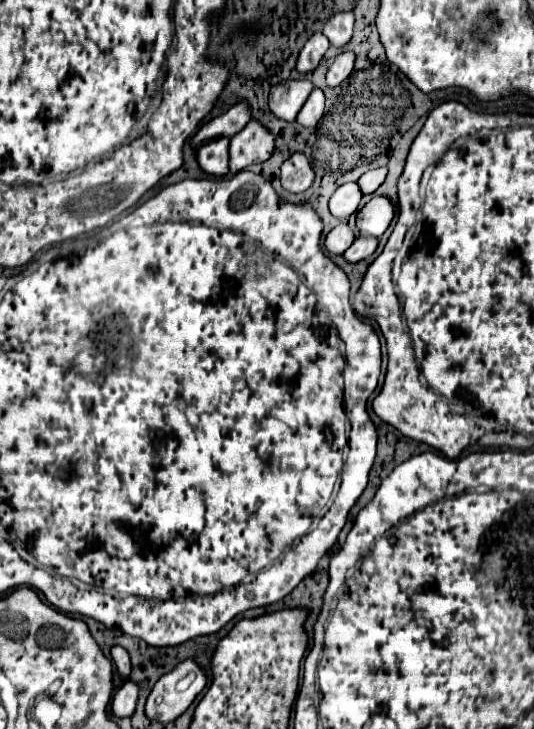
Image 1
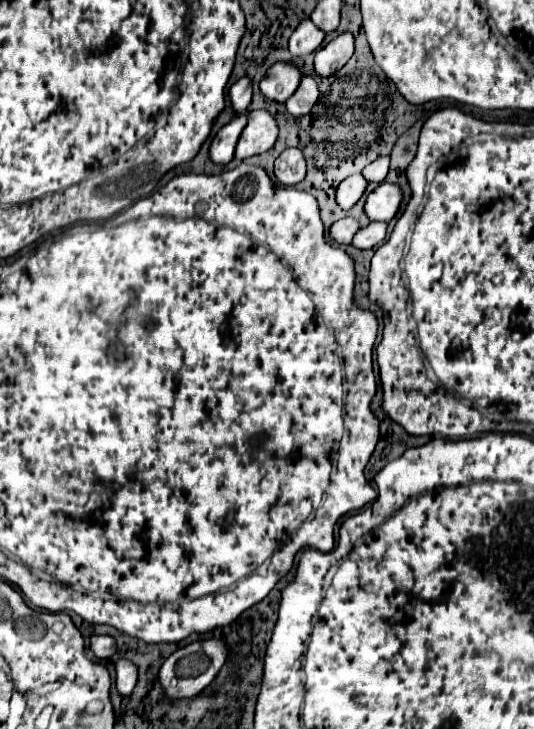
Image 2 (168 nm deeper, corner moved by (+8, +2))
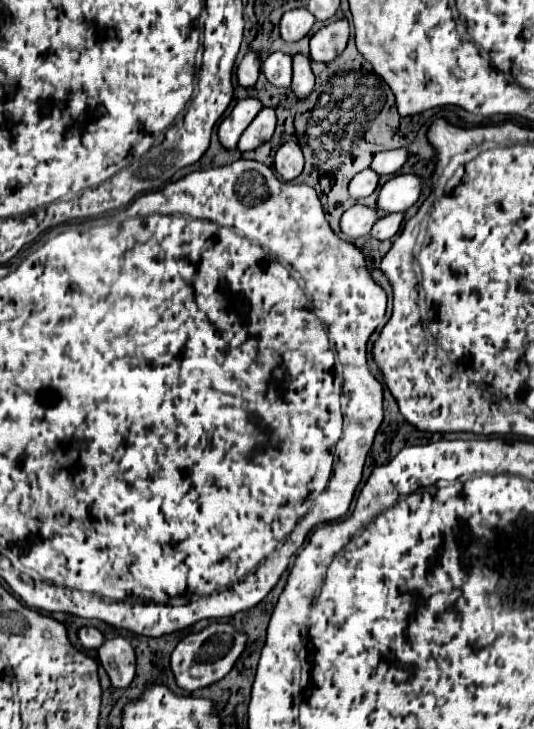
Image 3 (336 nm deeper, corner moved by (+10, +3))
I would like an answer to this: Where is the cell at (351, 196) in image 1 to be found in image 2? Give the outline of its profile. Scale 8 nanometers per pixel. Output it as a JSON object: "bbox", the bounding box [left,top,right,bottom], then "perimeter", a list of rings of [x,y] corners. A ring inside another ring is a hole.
{"bbox":[336,175,368,211],"perimeter":[[[352,175],[352,177],[344,179],[336,191],[336,203],[344,211],[348,211],[350,207],[354,207],[358,203],[358,199],[364,195],[366,187],[368,187],[368,181],[362,175]]]}

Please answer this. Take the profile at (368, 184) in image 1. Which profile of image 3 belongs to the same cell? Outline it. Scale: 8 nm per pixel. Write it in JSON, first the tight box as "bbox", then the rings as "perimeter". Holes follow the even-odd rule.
{"bbox":[370,148,408,176],"perimeter":[[[398,148],[398,150],[390,150],[390,152],[380,152],[374,156],[370,168],[374,172],[378,172],[378,176],[390,176],[396,174],[400,170],[400,166],[406,162],[408,152],[406,148]]]}

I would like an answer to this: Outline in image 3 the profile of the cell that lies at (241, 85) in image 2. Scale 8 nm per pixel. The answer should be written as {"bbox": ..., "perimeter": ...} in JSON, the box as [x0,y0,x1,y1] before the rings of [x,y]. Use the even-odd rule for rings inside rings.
{"bbox":[236,52,260,88],"perimeter":[[[250,52],[250,54],[246,54],[246,58],[240,62],[240,66],[236,70],[238,84],[244,88],[250,88],[256,84],[258,74],[260,74],[260,58],[258,58],[258,54]]]}

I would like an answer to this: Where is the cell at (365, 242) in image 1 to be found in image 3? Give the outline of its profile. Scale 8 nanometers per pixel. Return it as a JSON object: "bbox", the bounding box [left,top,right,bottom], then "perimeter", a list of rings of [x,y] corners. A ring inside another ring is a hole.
{"bbox":[370,214,404,240],"perimeter":[[[386,214],[386,216],[378,218],[378,222],[370,230],[370,236],[376,238],[376,240],[388,240],[388,238],[392,238],[400,230],[402,218],[404,218],[402,214]]]}

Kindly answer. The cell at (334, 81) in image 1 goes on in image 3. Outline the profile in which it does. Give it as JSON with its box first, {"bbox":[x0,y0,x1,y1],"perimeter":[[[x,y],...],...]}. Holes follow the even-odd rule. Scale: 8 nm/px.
{"bbox":[310,20,350,64],"perimeter":[[[338,20],[320,28],[310,38],[310,58],[314,62],[324,62],[324,64],[332,62],[344,52],[348,44],[348,36],[350,36],[350,30],[346,20]]]}

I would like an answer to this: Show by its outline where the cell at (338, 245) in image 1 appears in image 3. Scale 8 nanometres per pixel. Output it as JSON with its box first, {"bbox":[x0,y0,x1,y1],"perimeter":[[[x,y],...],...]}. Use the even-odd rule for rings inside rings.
{"bbox":[340,204,378,240],"perimeter":[[[356,204],[356,206],[348,208],[342,214],[342,218],[340,218],[340,230],[342,230],[342,234],[348,240],[356,240],[356,238],[362,238],[362,236],[370,234],[370,228],[376,222],[376,218],[378,216],[376,216],[374,208]]]}

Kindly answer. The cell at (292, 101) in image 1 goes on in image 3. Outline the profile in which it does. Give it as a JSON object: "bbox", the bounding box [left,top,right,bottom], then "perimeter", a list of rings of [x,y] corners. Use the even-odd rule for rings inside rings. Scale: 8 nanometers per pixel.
{"bbox":[262,52,292,88],"perimeter":[[[274,52],[266,58],[266,62],[262,64],[262,72],[268,78],[268,82],[272,86],[278,88],[290,88],[292,82],[292,56],[282,54],[282,52]]]}

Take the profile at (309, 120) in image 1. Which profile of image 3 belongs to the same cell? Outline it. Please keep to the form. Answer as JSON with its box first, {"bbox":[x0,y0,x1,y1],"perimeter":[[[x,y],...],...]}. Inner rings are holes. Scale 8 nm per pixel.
{"bbox":[292,54,314,100],"perimeter":[[[298,54],[294,56],[294,78],[292,78],[292,92],[296,98],[304,100],[314,90],[314,74],[310,70],[310,58]]]}

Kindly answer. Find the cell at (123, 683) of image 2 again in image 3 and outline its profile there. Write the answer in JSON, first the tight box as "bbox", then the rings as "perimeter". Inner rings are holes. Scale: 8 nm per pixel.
{"bbox":[98,638,136,688],"perimeter":[[[124,638],[106,640],[98,648],[98,658],[110,676],[110,682],[114,688],[128,688],[134,680],[136,672],[136,658],[132,646]]]}

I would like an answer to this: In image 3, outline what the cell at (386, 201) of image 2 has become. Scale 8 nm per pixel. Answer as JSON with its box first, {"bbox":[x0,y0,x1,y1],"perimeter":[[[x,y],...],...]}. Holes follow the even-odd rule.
{"bbox":[378,174,420,214],"perimeter":[[[396,174],[378,190],[378,210],[386,214],[406,212],[420,198],[420,178],[414,174]]]}

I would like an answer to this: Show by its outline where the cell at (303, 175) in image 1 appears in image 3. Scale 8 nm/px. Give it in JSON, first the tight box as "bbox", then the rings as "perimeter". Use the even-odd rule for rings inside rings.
{"bbox":[274,142,304,180],"perimeter":[[[286,142],[278,148],[276,152],[276,162],[274,168],[278,170],[278,174],[284,180],[294,180],[300,176],[302,168],[304,168],[304,158],[302,158],[302,150],[296,142]]]}

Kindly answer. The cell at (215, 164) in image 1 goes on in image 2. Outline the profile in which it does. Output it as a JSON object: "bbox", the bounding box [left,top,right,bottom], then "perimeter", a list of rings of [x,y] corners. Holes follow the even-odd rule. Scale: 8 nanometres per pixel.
{"bbox":[210,113,248,165],"perimeter":[[[242,113],[240,117],[234,117],[228,125],[224,125],[216,133],[216,137],[214,137],[212,145],[210,145],[210,159],[214,163],[226,165],[226,163],[232,161],[234,149],[236,149],[236,143],[238,143],[238,137],[240,137],[242,129],[246,127],[246,123],[248,123],[248,113]]]}

